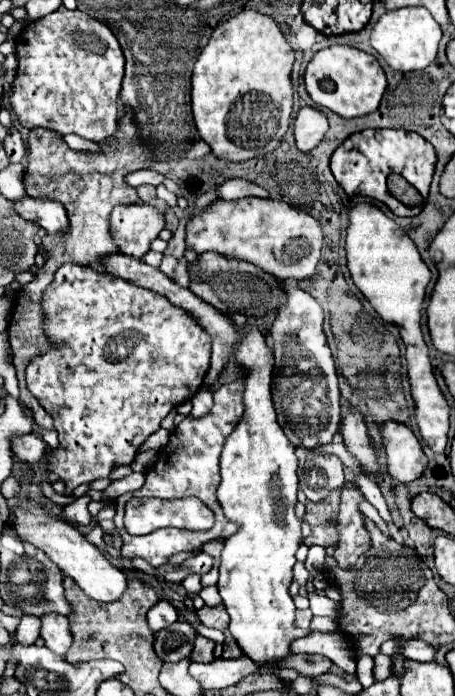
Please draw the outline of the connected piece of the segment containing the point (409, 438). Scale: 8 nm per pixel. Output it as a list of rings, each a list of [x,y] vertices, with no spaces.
[[[387,420],[383,424],[383,444],[387,450],[387,470],[395,480],[409,484],[421,478],[427,468],[427,456],[409,426]]]

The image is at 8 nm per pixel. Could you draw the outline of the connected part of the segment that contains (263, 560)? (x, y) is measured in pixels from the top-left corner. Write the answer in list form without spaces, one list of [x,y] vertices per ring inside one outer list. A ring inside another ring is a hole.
[[[253,328],[245,334],[241,344],[235,348],[235,360],[249,370],[245,378],[245,414],[237,428],[225,440],[221,452],[221,484],[217,488],[217,498],[229,520],[235,520],[241,528],[237,534],[225,540],[219,566],[219,594],[231,616],[229,632],[237,640],[245,656],[249,656],[261,668],[277,668],[287,656],[291,656],[291,642],[303,638],[307,632],[295,626],[295,604],[289,594],[289,584],[293,580],[295,552],[301,544],[301,520],[295,514],[297,504],[297,456],[295,448],[285,438],[281,426],[277,424],[277,414],[271,402],[271,370],[273,370],[273,350],[267,346],[263,334]]]

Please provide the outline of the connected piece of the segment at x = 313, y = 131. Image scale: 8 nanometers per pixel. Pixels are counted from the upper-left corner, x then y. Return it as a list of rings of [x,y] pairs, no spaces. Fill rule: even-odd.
[[[305,106],[297,112],[293,126],[295,126],[295,142],[301,152],[313,150],[323,140],[325,132],[329,128],[325,114],[315,108],[309,108],[309,106]]]

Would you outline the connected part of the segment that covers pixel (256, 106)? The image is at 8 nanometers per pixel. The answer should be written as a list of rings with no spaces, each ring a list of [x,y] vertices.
[[[243,10],[237,16],[215,26],[207,46],[199,54],[193,68],[191,108],[193,108],[193,118],[199,136],[211,146],[217,158],[241,162],[267,154],[281,144],[283,136],[279,134],[277,138],[277,126],[273,128],[273,124],[277,124],[277,116],[291,116],[293,110],[293,84],[291,84],[293,60],[295,60],[295,52],[287,44],[275,20],[257,10]]]

